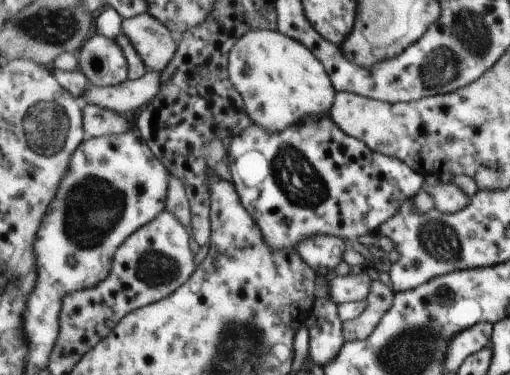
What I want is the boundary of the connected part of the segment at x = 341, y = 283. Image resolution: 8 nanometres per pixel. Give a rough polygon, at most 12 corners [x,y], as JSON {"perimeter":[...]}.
{"perimeter":[[328,276],[329,298],[338,305],[367,298],[374,277]]}

